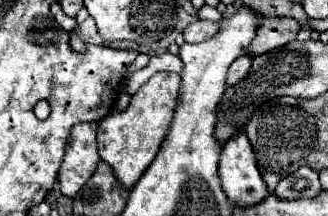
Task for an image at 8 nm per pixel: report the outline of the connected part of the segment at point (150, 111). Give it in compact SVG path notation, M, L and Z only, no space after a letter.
M156 72L130 100L128 108L118 112L112 110L104 120L98 122L98 152L104 162L112 166L120 184L128 184L132 188L144 170L154 162L178 104L178 90L182 78L172 72Z

